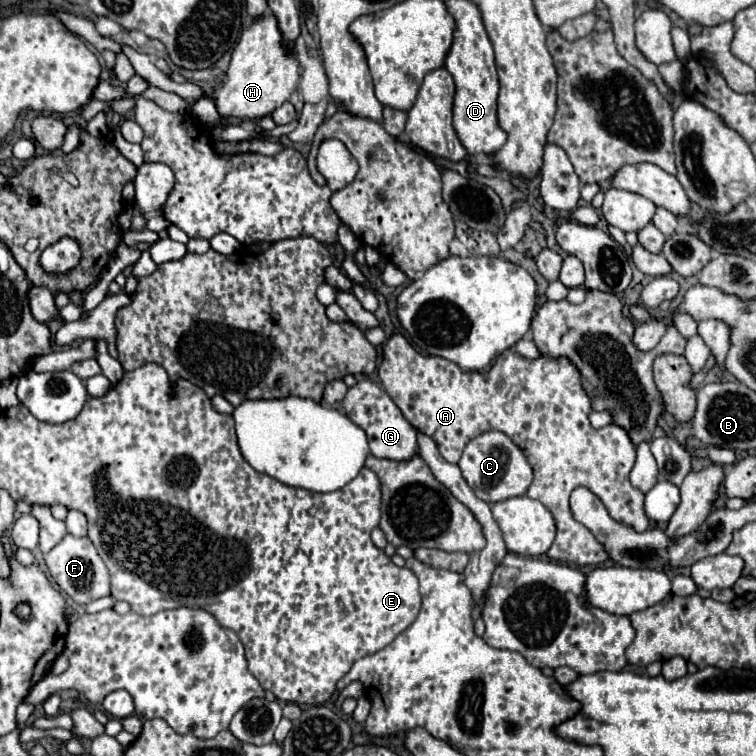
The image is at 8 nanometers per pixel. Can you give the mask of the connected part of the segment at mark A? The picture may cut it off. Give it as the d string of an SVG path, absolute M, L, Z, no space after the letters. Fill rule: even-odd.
M392 334L384 346L382 346L382 362L378 368L380 382L384 390L390 394L390 398L396 402L396 406L402 410L404 418L422 434L430 436L440 454L448 462L458 462L468 440L498 430L504 432L528 458L530 466L534 468L534 482L528 488L528 496L532 500L542 502L556 520L556 540L548 550L548 556L562 564L576 564L576 566L598 566L602 564L608 554L604 552L602 544L592 536L592 532L574 520L570 510L570 492L578 486L590 488L590 492L596 492L596 496L602 500L606 510L616 522L630 524L638 532L648 530L650 520L644 516L644 492L634 488L630 484L630 470L636 460L636 448L630 442L624 428L610 424L604 428L592 428L588 422L590 412L590 398L584 392L580 384L580 374L566 358L548 358L542 356L538 360L522 358L512 348L502 352L490 370L486 372L464 372L458 364L452 364L450 360L438 358L438 356L422 356L418 354L408 340L402 334Z

